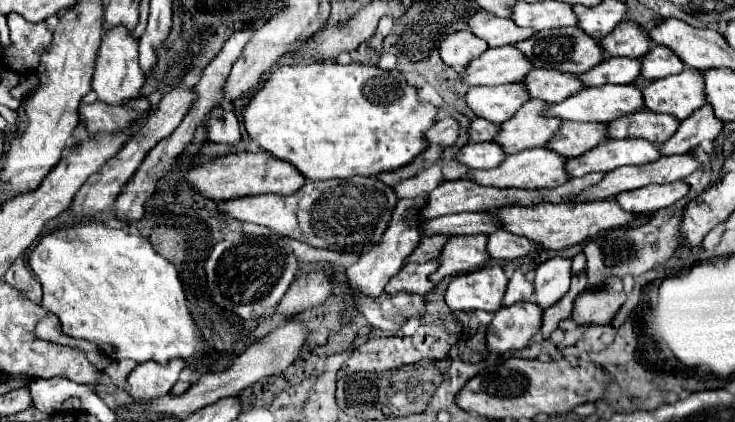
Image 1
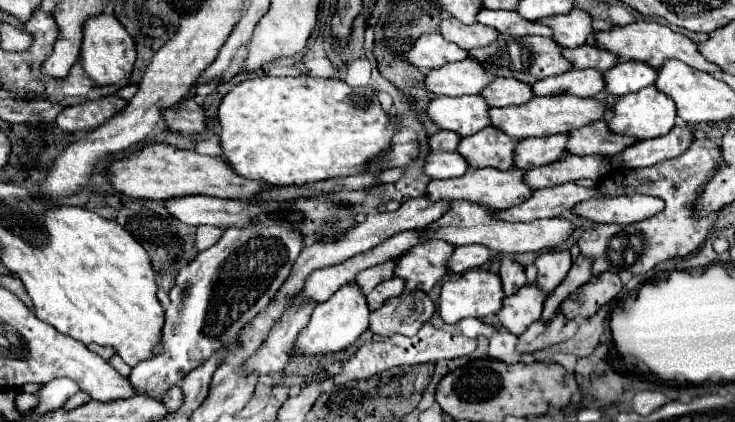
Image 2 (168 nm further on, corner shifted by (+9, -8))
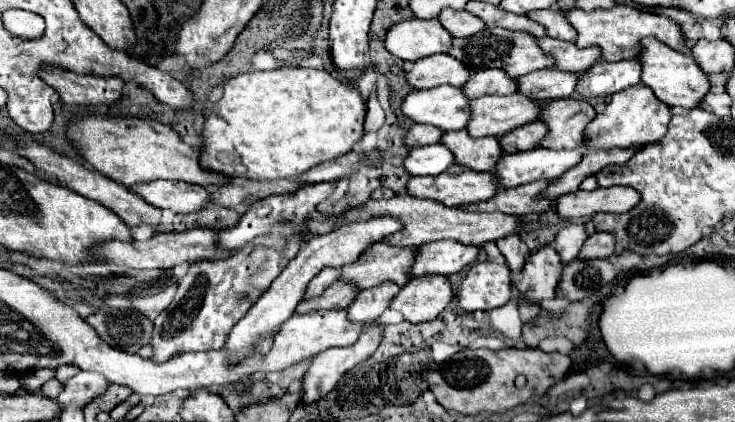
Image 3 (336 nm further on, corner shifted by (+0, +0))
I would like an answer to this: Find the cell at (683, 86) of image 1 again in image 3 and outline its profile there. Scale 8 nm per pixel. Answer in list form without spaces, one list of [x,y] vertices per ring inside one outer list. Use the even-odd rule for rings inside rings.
[[[642,83],[622,91],[614,93],[610,97],[610,103],[606,105],[606,111],[600,113],[588,127],[586,127],[586,137],[588,137],[588,147],[590,149],[614,149],[614,147],[630,147],[630,145],[646,145],[646,143],[656,143],[664,137],[668,123],[672,119],[670,105],[658,101],[654,97],[654,91]]]

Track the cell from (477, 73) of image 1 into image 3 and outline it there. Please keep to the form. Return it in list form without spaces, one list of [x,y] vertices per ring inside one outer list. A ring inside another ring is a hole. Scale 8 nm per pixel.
[[[430,55],[412,63],[406,79],[414,89],[432,89],[444,83],[462,87],[470,79],[470,75],[472,71],[466,69],[466,65],[462,65],[460,61],[454,61],[454,57]]]

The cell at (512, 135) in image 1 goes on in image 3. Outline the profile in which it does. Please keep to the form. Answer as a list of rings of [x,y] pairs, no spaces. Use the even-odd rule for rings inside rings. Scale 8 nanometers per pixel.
[[[466,129],[444,133],[442,143],[454,151],[456,163],[474,171],[494,171],[502,153],[500,137],[470,137]]]

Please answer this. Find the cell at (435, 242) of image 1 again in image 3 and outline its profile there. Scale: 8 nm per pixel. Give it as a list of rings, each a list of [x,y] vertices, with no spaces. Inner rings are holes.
[[[338,277],[338,281],[334,281],[334,285],[330,285],[320,297],[316,299],[308,299],[308,301],[300,301],[296,313],[310,313],[316,309],[346,309],[350,307],[350,301],[354,301],[354,295],[360,293],[360,289],[350,283],[350,281],[342,281]]]

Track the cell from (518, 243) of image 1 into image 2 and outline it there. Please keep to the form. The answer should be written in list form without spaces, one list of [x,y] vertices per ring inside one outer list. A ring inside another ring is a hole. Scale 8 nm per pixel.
[[[461,245],[461,247],[455,247],[453,255],[449,257],[447,269],[449,273],[465,273],[469,269],[481,267],[489,259],[491,259],[491,253],[483,245]]]

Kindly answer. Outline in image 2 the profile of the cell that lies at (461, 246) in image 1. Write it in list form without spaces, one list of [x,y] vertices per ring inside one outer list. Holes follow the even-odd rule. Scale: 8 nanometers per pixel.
[[[421,241],[395,259],[393,275],[405,281],[407,291],[421,289],[429,293],[431,287],[447,273],[447,259],[453,249],[455,247],[445,241]]]

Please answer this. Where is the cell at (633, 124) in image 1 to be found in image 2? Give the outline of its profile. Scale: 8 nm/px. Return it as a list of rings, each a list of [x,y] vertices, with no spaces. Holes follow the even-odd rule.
[[[601,119],[569,131],[565,151],[569,155],[613,155],[621,153],[621,149],[629,147],[635,141],[637,139],[609,133],[607,123]]]

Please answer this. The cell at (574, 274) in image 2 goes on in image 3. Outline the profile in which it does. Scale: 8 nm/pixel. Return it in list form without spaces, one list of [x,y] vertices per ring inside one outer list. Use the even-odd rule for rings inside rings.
[[[594,233],[592,237],[586,239],[578,259],[606,259],[614,253],[614,235],[612,233]]]

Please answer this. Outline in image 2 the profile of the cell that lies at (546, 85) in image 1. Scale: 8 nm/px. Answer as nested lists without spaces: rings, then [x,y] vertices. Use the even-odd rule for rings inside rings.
[[[497,77],[497,81],[491,81],[481,93],[479,93],[489,107],[505,107],[505,105],[523,105],[533,97],[531,87],[515,81]]]

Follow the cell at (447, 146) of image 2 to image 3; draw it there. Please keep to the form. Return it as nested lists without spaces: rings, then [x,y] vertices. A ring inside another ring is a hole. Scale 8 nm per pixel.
[[[414,125],[406,135],[406,145],[410,145],[410,147],[432,145],[432,143],[438,143],[442,139],[442,135],[444,135],[444,131],[434,125]]]

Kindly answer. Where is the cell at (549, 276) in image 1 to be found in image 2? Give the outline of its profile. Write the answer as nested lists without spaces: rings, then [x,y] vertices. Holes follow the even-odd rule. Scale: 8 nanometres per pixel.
[[[547,251],[541,253],[535,259],[535,265],[539,269],[537,275],[537,287],[541,287],[545,293],[551,293],[555,289],[555,285],[559,285],[563,281],[563,277],[569,273],[571,269],[571,253],[569,251]]]

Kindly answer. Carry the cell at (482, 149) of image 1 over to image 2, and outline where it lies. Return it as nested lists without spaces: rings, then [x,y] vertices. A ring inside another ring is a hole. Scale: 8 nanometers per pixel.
[[[429,153],[425,157],[423,173],[431,179],[449,179],[461,177],[469,167],[465,167],[465,159],[459,153]]]

